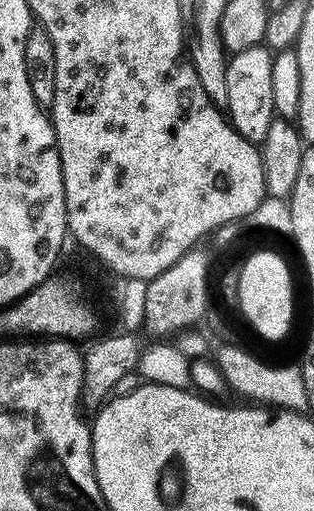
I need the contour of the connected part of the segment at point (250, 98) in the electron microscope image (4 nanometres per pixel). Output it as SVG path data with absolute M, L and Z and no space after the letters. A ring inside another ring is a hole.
M261 44L254 48L242 48L242 52L231 55L226 64L226 113L229 122L246 140L261 144L266 139L266 132L270 129L270 124L277 117L274 108L274 64L272 63L274 54L267 46Z

